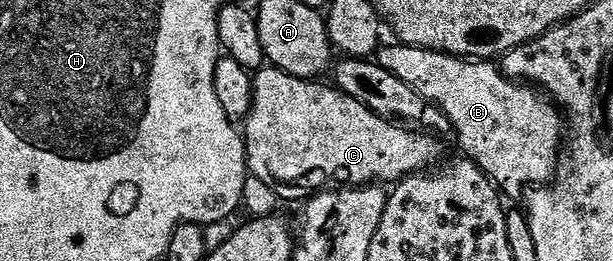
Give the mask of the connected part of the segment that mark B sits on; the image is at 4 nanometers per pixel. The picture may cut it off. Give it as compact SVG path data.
M398 41L392 44L392 47L380 46L377 52L381 69L389 69L393 77L401 77L409 89L416 91L428 104L435 106L436 103L447 114L452 129L459 134L460 145L467 150L464 151L466 158L476 163L508 200L517 198L519 194L520 198L532 185L546 184L556 174L557 160L561 155L559 142L563 139L563 119L555 108L558 106L546 94L540 93L534 86L507 78L491 61L460 59L457 55L411 47Z

